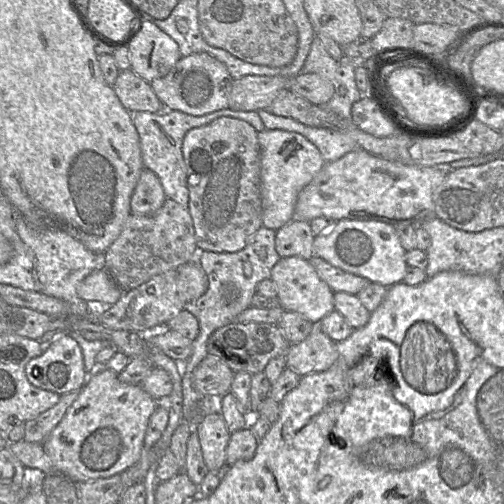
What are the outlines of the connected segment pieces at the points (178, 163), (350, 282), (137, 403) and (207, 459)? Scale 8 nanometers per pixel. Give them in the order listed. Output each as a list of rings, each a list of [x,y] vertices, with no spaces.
[[[163,106],[158,113],[145,111],[130,111],[130,113],[139,134],[144,168],[150,169],[157,175],[166,198],[174,200],[184,208],[188,208],[189,190],[182,145],[184,137],[189,130],[207,125],[215,119],[224,116],[244,120],[251,124],[257,132],[262,132],[266,129],[257,111],[222,109],[203,116],[192,116],[181,111],[172,110],[168,106]]]
[[[312,256],[309,263],[314,267],[318,276],[335,292],[345,292],[357,295],[369,283],[364,277],[346,272],[331,265],[318,256]]]
[[[106,367],[89,373],[77,399],[42,443],[54,471],[75,483],[121,474],[136,464],[144,453],[148,422],[158,401],[141,385],[121,382],[118,374]]]
[[[220,413],[204,416],[195,426],[203,459],[208,471],[222,472],[225,469],[226,450],[230,439],[225,421]]]

